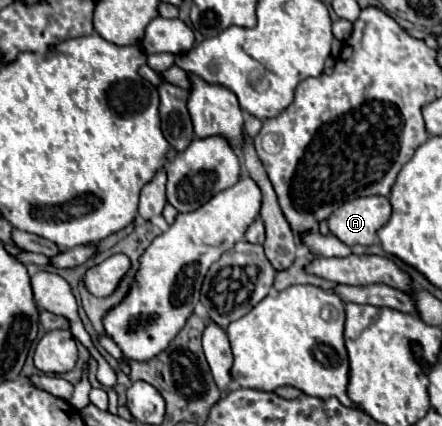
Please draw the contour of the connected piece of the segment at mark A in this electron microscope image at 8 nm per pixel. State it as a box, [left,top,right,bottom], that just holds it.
[328,196,390,246]

